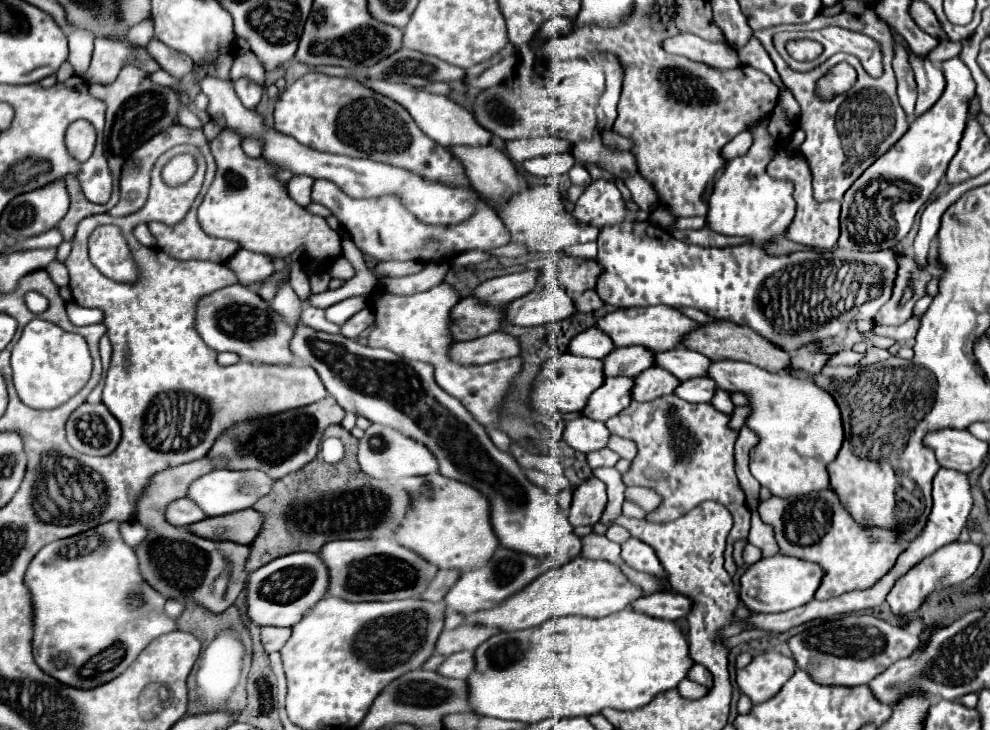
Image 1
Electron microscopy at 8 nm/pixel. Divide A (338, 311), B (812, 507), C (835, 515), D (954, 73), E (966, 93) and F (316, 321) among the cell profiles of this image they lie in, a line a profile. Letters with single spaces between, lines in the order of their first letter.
A
B C
D E
F

